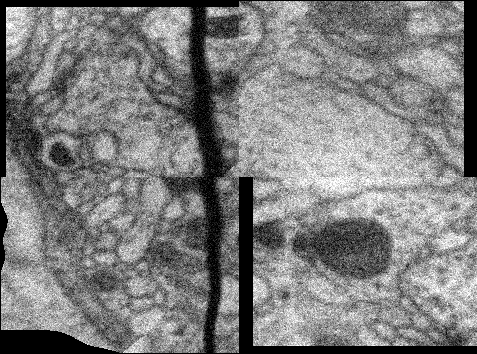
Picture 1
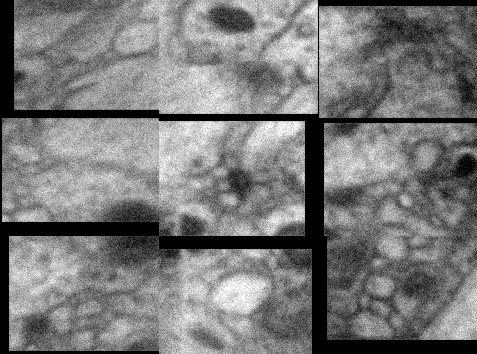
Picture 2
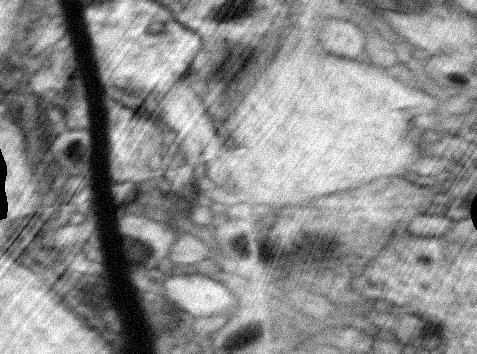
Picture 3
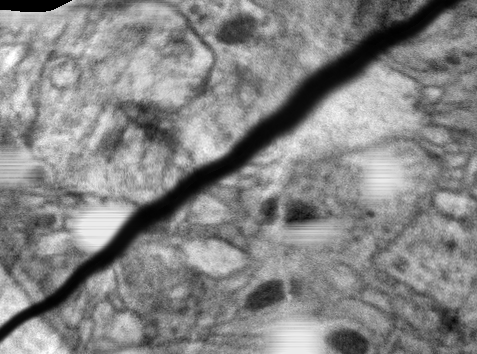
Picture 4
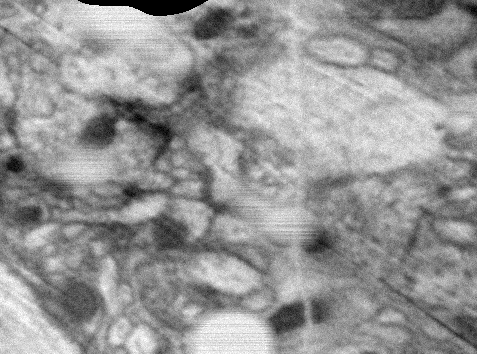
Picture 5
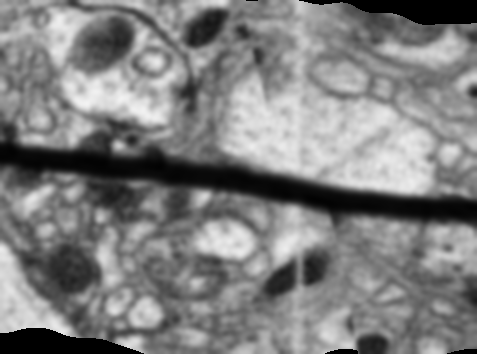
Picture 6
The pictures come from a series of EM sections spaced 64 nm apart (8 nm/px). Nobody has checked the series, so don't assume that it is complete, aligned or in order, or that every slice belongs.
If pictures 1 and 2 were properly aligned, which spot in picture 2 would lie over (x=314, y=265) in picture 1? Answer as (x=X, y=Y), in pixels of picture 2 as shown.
(x=159, y=271)

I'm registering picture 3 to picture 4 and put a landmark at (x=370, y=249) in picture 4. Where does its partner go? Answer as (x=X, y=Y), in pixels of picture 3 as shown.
(x=345, y=276)

